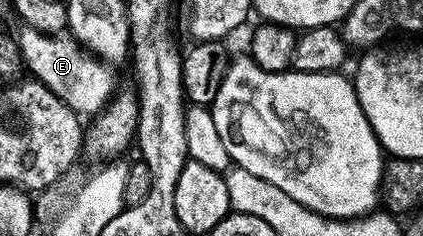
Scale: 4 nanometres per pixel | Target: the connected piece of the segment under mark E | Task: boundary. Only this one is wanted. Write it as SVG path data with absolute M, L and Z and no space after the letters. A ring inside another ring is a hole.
M23 25L17 33L19 53L23 57L26 72L34 80L53 92L78 115L94 115L115 96L115 73L110 64L100 61L93 53L87 52L70 35L44 35L33 27Z

